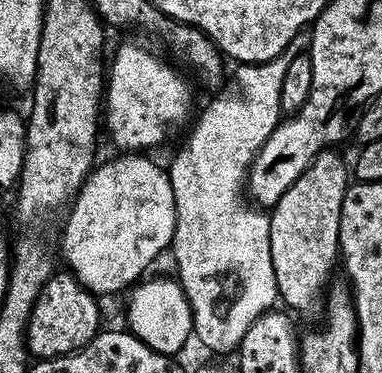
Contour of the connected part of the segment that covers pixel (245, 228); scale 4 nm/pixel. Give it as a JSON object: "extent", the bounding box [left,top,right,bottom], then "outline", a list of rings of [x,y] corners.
{"extent":[168,29,312,352],"outline":[[[305,29],[270,62],[241,64],[236,69],[236,91],[212,100],[203,109],[186,146],[168,165],[176,213],[176,232],[172,234],[170,255],[176,258],[175,274],[192,310],[195,342],[200,342],[208,351],[235,352],[242,337],[246,337],[246,329],[277,302],[274,261],[270,261],[270,221],[265,212],[246,198],[246,184],[254,157],[282,121],[281,93],[287,66],[294,57],[305,54],[311,45],[312,32]]]}

